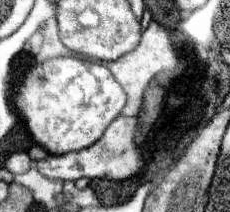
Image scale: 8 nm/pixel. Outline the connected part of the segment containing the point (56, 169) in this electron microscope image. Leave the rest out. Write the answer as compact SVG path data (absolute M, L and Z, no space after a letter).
M117 117L107 131L103 133L103 137L93 143L87 149L81 151L73 151L67 155L49 155L43 161L37 161L39 171L49 177L49 179L61 179L61 181L77 181L81 177L89 177L89 179L129 179L133 175L137 175L143 167L143 149L141 145L135 141L135 133L139 127L139 119L137 117Z

